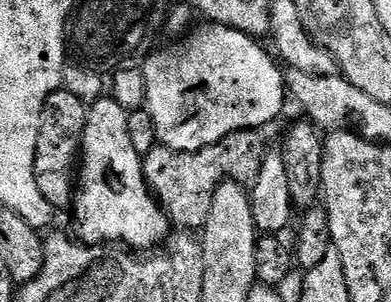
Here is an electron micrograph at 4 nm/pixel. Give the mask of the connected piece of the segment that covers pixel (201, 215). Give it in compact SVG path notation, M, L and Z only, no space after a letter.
M239 129L219 142L191 153L154 143L150 150L145 150L142 159L146 186L158 198L159 205L179 230L201 230L208 219L208 211L212 211L216 191L223 181L235 181L238 185L247 187L253 187L256 183L268 152L262 135L257 129Z

